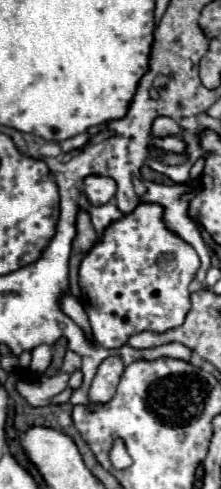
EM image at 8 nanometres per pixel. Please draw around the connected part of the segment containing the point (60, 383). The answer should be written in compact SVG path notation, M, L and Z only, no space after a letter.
M58 372L54 376L40 376L36 382L26 382L18 378L16 390L30 406L46 406L50 404L52 396L60 394L66 388L66 382L66 372Z

